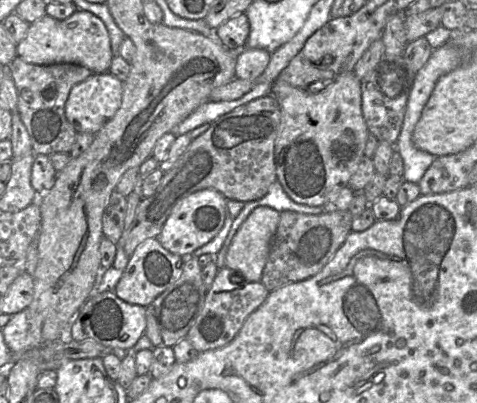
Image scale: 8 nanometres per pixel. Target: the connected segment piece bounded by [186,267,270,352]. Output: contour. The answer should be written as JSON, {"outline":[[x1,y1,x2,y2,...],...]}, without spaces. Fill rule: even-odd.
{"outline":[[227,267,220,268,186,338,198,352,224,347,234,339,246,318,266,300,269,293,261,281,247,282,240,273]]}

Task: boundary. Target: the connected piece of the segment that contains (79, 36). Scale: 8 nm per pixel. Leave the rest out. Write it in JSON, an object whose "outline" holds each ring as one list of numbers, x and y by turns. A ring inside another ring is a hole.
{"outline":[[76,10,65,20,46,14,30,24,25,38,17,44,17,55,29,64,73,63,84,66,93,73,109,72,113,58,110,37,104,22,84,10]]}

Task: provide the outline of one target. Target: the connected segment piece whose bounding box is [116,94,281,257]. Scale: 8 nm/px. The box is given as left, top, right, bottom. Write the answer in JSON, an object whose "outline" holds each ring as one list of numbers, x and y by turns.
{"outline":[[269,94,251,100,212,122,209,129,192,140,174,166,164,173,156,191,150,197,142,198,131,226,127,230,124,229,121,239,116,244,122,245,125,253,130,257,138,245,149,238,157,238,160,235,167,218,179,202,200,190,214,189,227,200,240,202,251,202,265,196,271,184,277,180,274,146,280,120,279,103,272,94]]}

